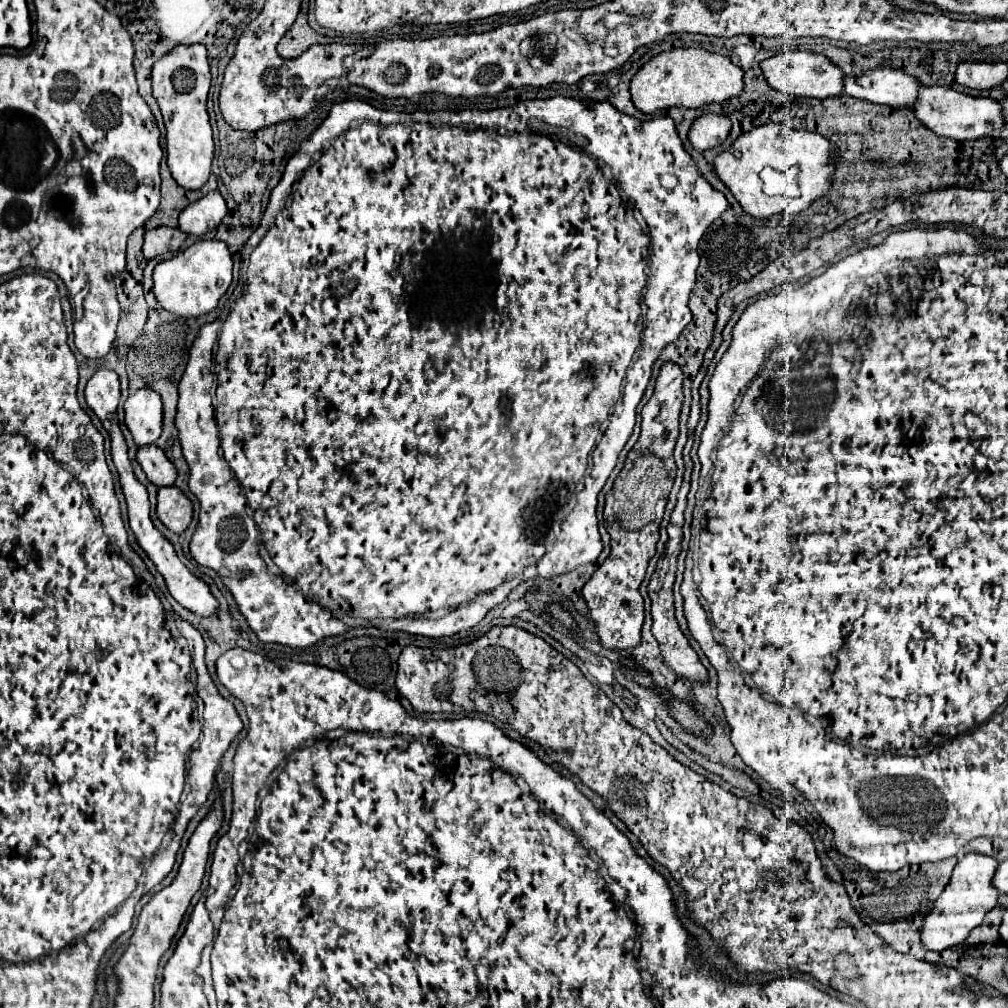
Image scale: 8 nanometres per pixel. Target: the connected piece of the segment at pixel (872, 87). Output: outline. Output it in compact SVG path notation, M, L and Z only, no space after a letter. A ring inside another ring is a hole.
M873 68L861 76L845 76L843 80L845 94L887 106L911 106L917 88L919 84L913 76L895 68Z

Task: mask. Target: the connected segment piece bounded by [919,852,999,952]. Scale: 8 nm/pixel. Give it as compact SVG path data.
M969 852L957 862L949 886L939 896L933 910L925 916L925 922L919 930L925 950L943 952L955 944L961 944L969 936L969 932L983 922L983 916L995 908L999 892L991 886L991 878L997 870L997 864L999 862L995 858L977 852Z

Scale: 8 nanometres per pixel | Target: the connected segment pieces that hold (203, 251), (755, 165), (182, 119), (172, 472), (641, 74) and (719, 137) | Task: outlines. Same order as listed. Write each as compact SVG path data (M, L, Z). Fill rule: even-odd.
M199 240L187 250L179 252L177 256L171 256L167 260L161 260L153 270L153 290L157 296L157 302L175 316L201 316L217 308L219 298L227 292L231 284L231 252L225 242L221 240Z
M763 124L757 126L745 134L741 134L727 150L715 156L715 174L717 178L729 188L729 192L735 196L735 200L741 204L741 208L755 218L769 218L777 212L791 212L799 214L803 212L815 198L823 196L829 190L831 174L835 170L835 164L831 162L831 142L823 138L821 134L807 132L807 130L793 130L783 124ZM771 166L775 170L789 170L791 166L799 166L799 186L801 196L799 198L769 198L761 192L759 172Z
M201 44L177 46L153 66L153 96L161 108L167 128L169 170L179 186L199 190L211 176L213 136L207 114L207 92L211 86L207 50Z
M155 444L139 446L137 462L155 486L159 486L159 488L173 486L173 482L177 478L177 470L159 446L155 446Z
M675 48L651 58L631 78L629 92L635 108L645 114L653 114L661 108L683 106L699 108L711 102L725 102L743 90L743 70L735 66L727 56L707 52L703 48Z
M703 114L693 120L689 128L689 142L695 150L703 152L719 146L731 130L731 122L723 114Z

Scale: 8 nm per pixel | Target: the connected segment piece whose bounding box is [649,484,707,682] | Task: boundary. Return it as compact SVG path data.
M681 484L679 496L677 496L677 504L675 504L675 508L671 512L671 520L669 520L669 526L667 526L667 534L669 534L667 548L665 548L665 554L661 556L661 560L657 562L657 570L655 570L655 574L651 576L651 582L649 582L649 598L651 598L651 616L653 616L653 636L657 638L657 642L661 646L661 652L663 652L663 658L665 658L667 666L677 676L683 676L683 678L687 678L691 682L699 682L699 680L705 682L707 680L707 670L701 664L697 652L691 648L687 636L679 630L677 618L675 618L675 608L673 608L675 560L677 560L677 554L681 552L681 538L683 538L681 526L683 526L683 510L685 510L685 504L687 504L687 492L689 492L689 484Z

